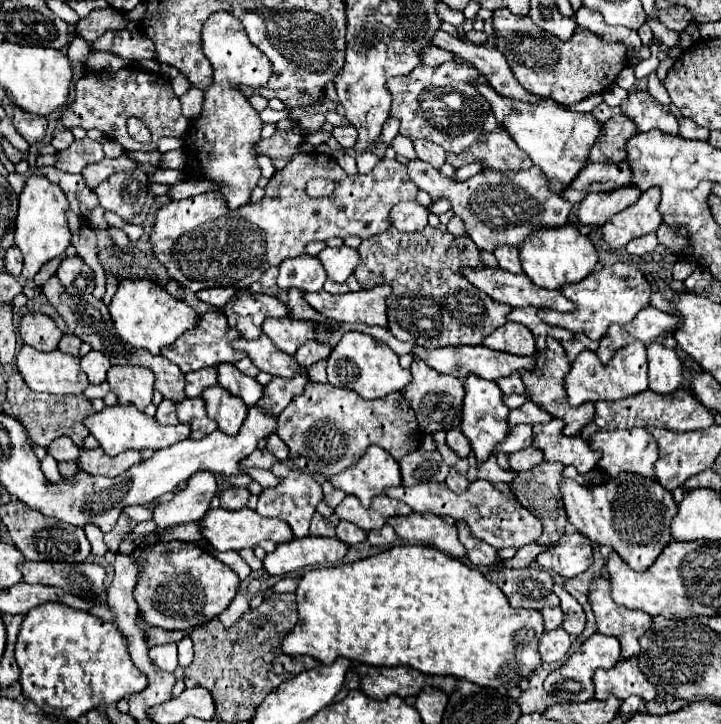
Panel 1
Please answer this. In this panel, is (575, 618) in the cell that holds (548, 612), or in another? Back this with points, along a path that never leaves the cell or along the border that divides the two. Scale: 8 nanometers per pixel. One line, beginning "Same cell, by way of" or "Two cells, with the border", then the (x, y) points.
Two cells, with the border (560, 606), (564, 613), (564, 619), (561, 627)

